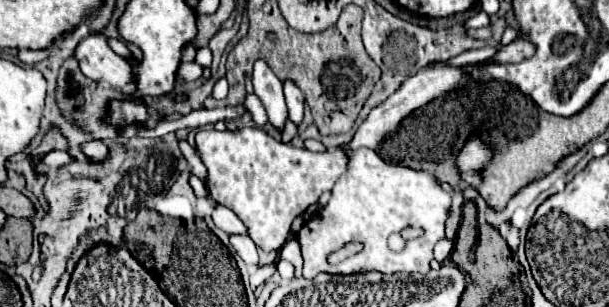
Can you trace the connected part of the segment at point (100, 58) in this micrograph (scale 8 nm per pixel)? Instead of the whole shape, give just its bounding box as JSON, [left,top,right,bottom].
[75,34,133,88]

